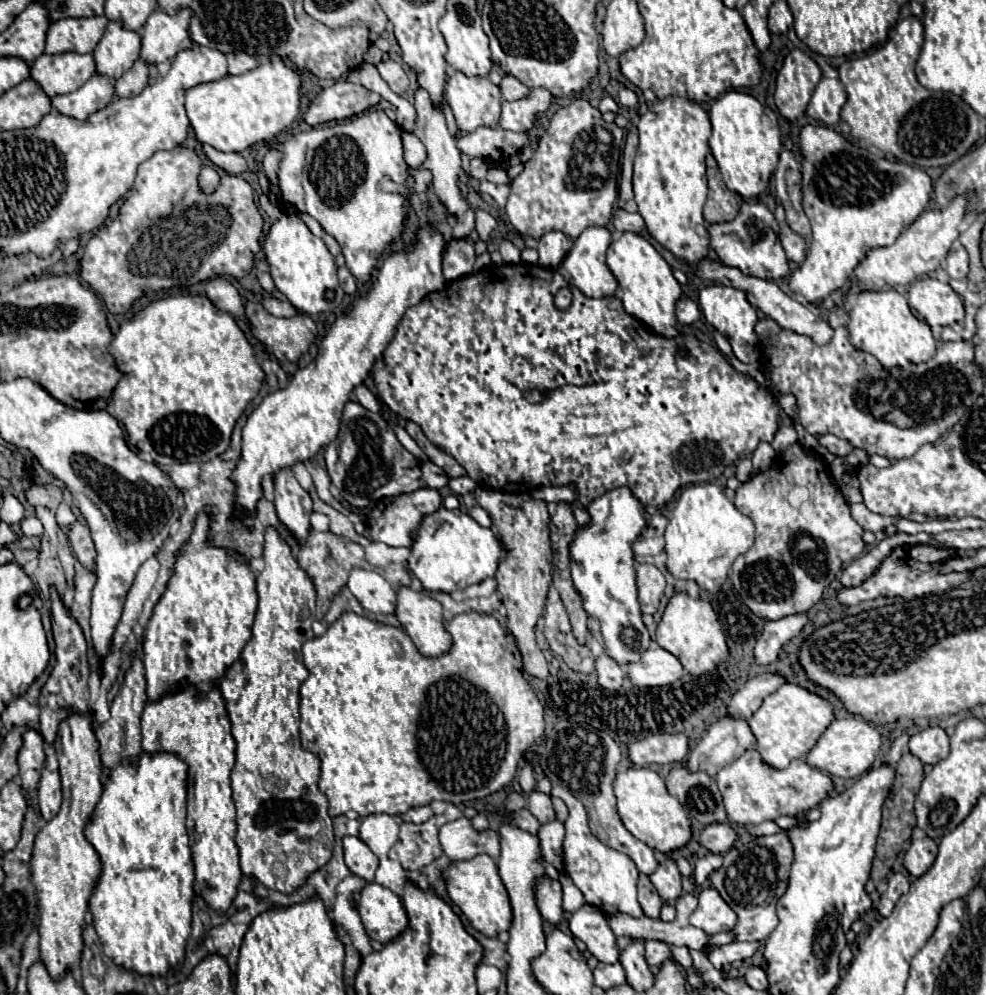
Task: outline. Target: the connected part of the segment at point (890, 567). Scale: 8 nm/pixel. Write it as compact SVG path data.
M914 545L914 547L898 547L894 549L884 561L882 567L870 577L866 579L866 583L858 585L858 587L848 587L842 589L838 593L838 601L842 605L856 605L862 601L870 601L880 597L902 599L918 599L930 593L938 593L938 591L946 591L950 587L958 587L962 581L966 581L970 577L970 573L950 573L950 575L940 575L936 569L942 561L954 557L956 551L954 549L938 549L938 547L928 547L928 545Z

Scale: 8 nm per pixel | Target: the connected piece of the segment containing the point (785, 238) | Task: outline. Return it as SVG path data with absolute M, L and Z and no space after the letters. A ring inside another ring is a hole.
M782 205L776 207L774 215L776 215L778 225L780 225L780 241L782 241L782 247L784 247L786 255L788 255L788 259L800 265L800 263L806 259L808 241L806 241L802 235L798 235L796 231L790 229L790 225L786 223L786 211L784 211Z

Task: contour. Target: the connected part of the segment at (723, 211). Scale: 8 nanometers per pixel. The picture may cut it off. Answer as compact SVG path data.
M712 155L706 157L706 173L708 173L708 201L704 205L706 223L724 223L734 219L734 215L738 213L736 193L724 185L722 173Z

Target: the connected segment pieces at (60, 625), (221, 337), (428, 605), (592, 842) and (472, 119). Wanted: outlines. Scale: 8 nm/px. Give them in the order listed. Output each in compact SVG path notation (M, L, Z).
M50 587L50 601L52 601L52 631L54 631L54 641L56 641L56 665L46 681L46 685L40 691L40 733L48 743L54 743L54 737L58 733L58 723L70 715L70 713L86 713L88 711L88 657L86 657L86 639L82 633L82 627L78 621L68 613L66 605L62 603L56 587Z
M178 295L148 303L120 323L108 353L122 377L106 411L124 425L130 445L140 453L148 453L160 467L184 461L210 461L226 451L238 417L258 395L264 379L254 349L234 317L226 311L218 311L210 299L202 295Z
M400 587L396 593L396 617L410 635L418 651L426 657L438 657L450 649L450 635L442 623L442 605L410 587Z
M556 785L552 787L552 797L560 797L568 811L570 817L566 819L566 837L564 837L564 869L574 881L574 885L582 891L584 901L588 905L598 907L602 913L612 915L612 913L626 913L632 917L640 917L642 909L636 899L636 883L638 883L638 869L634 867L632 859L628 855L622 855L614 851L612 847L604 845L598 841L588 827L586 819L586 809L584 805L570 793L568 787Z
M454 73L448 77L444 97L462 133L476 131L478 127L498 127L502 93L490 79Z

